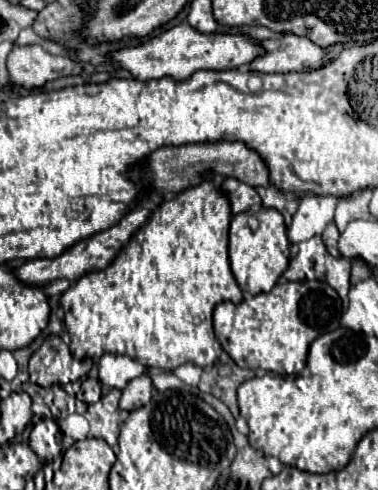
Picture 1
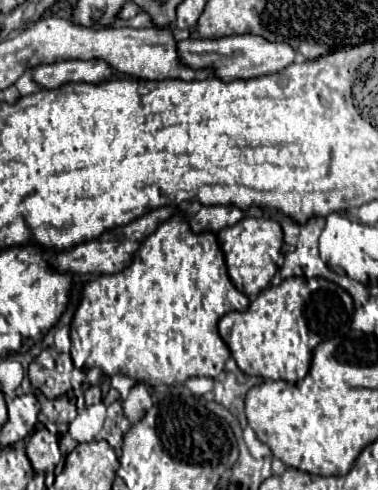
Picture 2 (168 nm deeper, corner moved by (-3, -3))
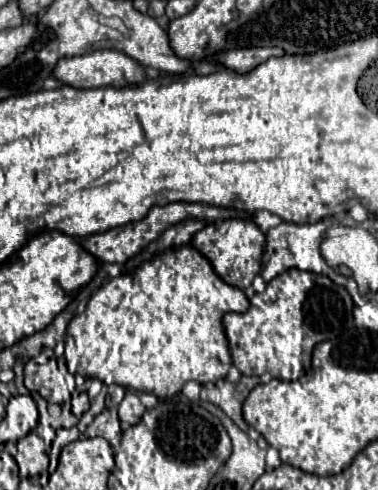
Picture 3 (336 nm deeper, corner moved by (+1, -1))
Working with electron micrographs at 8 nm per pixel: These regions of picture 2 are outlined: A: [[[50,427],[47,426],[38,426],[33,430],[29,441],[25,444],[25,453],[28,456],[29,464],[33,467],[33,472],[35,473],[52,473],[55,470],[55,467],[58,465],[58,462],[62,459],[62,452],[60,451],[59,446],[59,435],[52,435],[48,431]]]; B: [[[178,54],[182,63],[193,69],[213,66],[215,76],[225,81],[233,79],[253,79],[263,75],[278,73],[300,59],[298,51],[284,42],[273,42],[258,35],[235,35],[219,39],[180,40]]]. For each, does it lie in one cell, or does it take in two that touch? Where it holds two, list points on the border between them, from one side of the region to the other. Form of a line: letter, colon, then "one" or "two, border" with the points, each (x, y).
A: one
B: one

